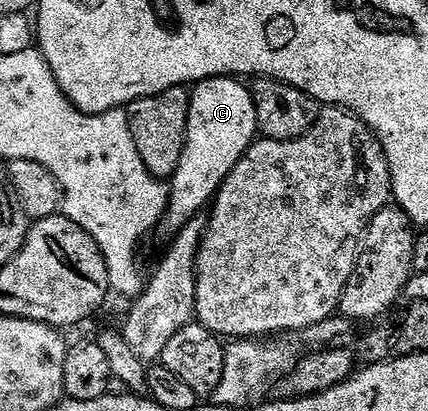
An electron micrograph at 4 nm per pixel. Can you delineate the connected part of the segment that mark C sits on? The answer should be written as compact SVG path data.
M234 77L203 79L190 91L186 148L176 173L168 183L170 205L164 216L165 222L170 222L174 229L182 228L190 219L199 218L203 214L201 211L211 206L223 181L256 142L259 134L257 105L251 88L242 83L245 82Z

